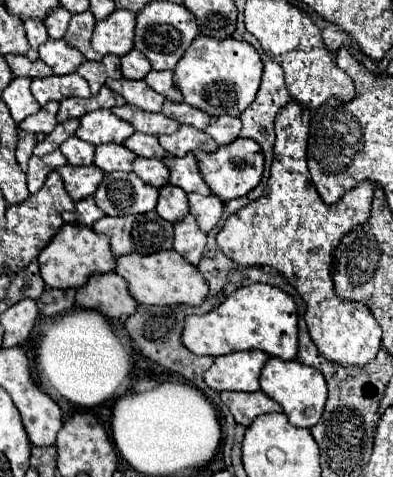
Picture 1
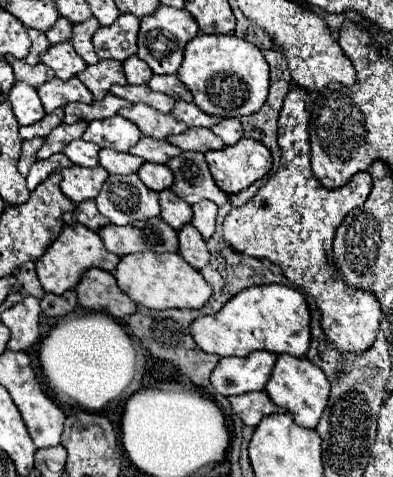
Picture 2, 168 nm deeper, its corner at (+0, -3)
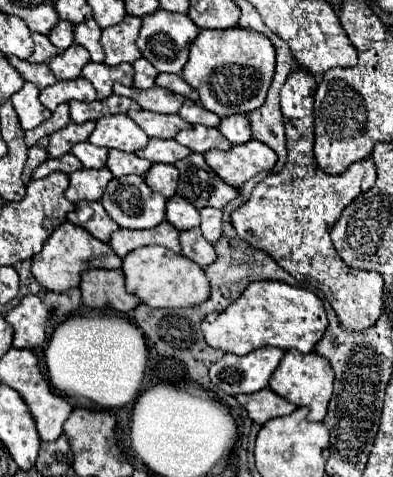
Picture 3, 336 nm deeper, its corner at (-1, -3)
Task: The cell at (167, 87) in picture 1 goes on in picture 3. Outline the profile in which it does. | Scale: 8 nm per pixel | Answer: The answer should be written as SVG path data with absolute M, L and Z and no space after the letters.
M159 74L157 80L155 80L157 86L165 88L165 90L171 90L173 94L179 94L183 98L189 98L189 100L199 100L197 92L179 76L179 74Z

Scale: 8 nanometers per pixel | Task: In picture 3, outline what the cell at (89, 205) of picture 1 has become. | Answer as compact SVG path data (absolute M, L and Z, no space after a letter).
M85 202L85 204L93 208L93 216L83 224L83 228L85 228L87 232L91 232L95 238L107 242L109 236L111 236L119 226L109 218L109 214L107 214L105 208L101 206L101 202Z

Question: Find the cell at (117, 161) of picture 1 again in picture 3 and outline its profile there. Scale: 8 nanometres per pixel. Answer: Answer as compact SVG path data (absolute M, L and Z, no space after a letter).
M109 150L107 168L113 172L115 178L127 176L127 174L145 174L151 168L151 162L145 158L139 158L137 154L121 152L121 150Z

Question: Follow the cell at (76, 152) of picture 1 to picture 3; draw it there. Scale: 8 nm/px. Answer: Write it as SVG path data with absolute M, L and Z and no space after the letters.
M79 142L71 152L83 162L85 168L103 168L107 162L107 150L93 146L91 142Z

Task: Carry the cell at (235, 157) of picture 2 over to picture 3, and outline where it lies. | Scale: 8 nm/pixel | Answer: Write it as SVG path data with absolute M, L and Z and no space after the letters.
M249 140L245 144L231 146L231 150L209 150L205 152L207 164L213 172L229 186L241 188L249 178L263 170L271 170L277 162L277 154L263 142Z

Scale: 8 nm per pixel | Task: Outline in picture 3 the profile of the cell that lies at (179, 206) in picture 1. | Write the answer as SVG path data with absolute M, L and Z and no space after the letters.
M175 194L173 198L167 200L167 222L173 224L177 230L191 230L199 226L199 210Z

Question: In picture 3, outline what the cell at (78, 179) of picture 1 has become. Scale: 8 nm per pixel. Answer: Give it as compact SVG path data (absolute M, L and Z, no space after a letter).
M107 168L77 170L77 172L69 174L69 188L65 190L65 198L75 204L81 200L99 200L111 178L113 178L113 174Z

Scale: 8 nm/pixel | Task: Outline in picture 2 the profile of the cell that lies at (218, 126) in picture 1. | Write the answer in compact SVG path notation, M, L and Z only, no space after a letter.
M222 118L216 126L212 126L212 132L224 140L224 144L236 144L242 138L242 124L238 118Z

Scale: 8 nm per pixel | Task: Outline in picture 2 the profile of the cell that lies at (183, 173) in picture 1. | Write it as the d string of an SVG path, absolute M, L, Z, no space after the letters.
M182 152L178 158L172 158L166 164L174 172L172 192L188 204L198 204L200 200L212 200L222 206L228 202L228 194L220 190L208 170L204 154L200 152Z

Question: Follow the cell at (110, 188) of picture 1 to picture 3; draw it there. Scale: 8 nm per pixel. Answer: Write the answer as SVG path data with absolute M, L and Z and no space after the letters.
M137 174L113 178L101 204L121 228L153 228L165 220L165 198L153 192Z

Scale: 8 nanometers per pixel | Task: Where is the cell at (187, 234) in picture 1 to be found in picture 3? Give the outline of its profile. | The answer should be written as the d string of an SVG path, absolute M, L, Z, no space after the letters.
M199 228L181 232L181 248L183 248L183 256L187 256L195 264L199 264L201 268L205 268L205 266L209 266L209 264L215 262L215 250L203 238L203 234L201 234Z

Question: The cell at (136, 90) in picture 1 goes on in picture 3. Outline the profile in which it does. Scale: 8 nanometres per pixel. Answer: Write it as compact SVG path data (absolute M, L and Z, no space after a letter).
M115 84L113 92L119 94L119 96L133 98L143 110L161 112L161 114L177 114L181 104L183 104L183 100L185 100L183 96L173 94L173 92L169 92L165 88L159 88L159 86L151 86L147 90L139 90L135 86L127 88L123 84Z

